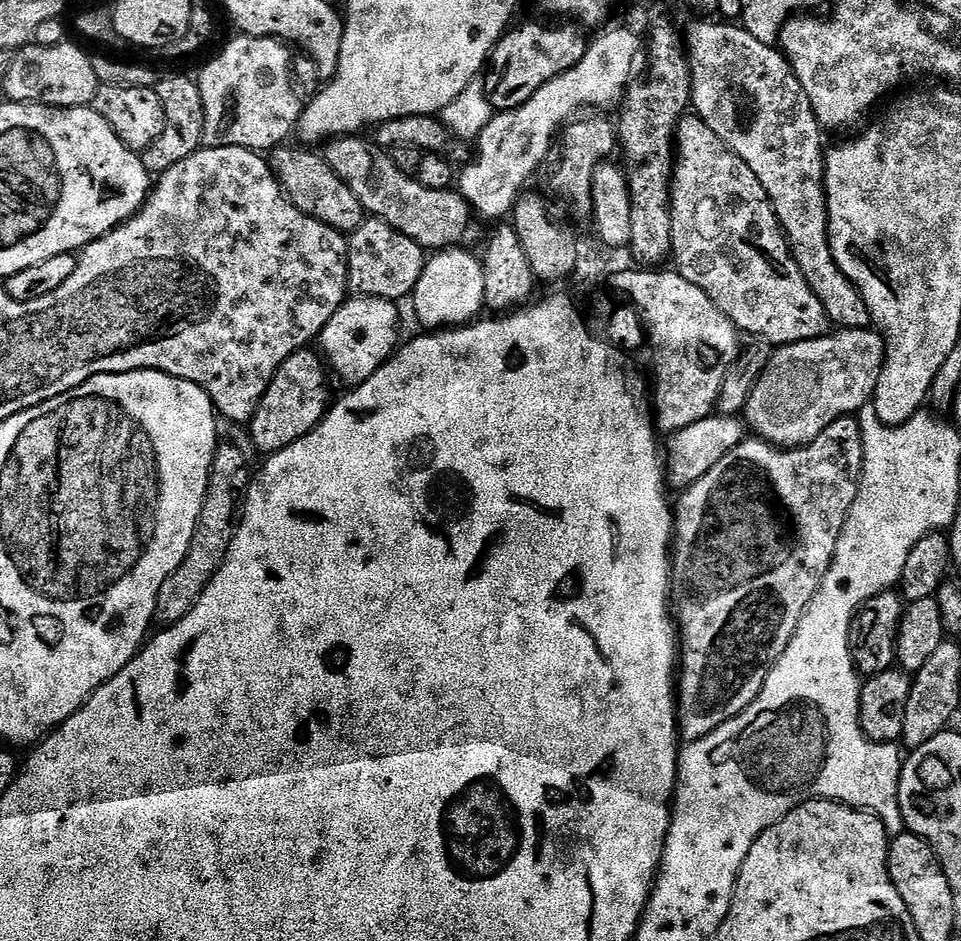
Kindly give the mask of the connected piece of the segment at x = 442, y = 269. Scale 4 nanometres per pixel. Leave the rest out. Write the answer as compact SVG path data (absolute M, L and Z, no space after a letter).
M445 247L443 250L427 257L421 277L418 278L414 291L417 318L426 320L430 324L436 322L440 324L438 326L463 326L475 321L480 314L478 313L480 307L484 304L484 292L487 293L489 291L488 277L484 275L484 265L481 257L479 255L471 256L464 248L452 247Z

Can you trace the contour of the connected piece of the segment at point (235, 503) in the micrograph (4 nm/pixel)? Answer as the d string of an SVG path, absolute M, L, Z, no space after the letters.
M251 435L232 436L229 440L221 439L217 443L216 457L212 463L212 476L208 479L208 493L204 499L202 514L196 527L196 533L190 542L190 550L186 554L186 558L182 558L182 566L174 574L170 574L170 578L166 578L166 582L158 594L156 611L161 617L163 615L172 616L168 618L179 618L183 616L195 604L197 598L203 594L204 587L212 580L212 575L222 566L222 562L232 545L236 527L240 524L240 517L248 498L248 488L254 479L254 469L257 467L256 456L258 457L258 449L256 447L256 441Z

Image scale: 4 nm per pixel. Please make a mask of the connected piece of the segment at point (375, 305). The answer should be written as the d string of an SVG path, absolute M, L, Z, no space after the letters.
M349 295L318 335L319 343L324 346L323 353L328 354L329 363L332 362L340 372L360 372L363 368L375 370L398 346L396 335L400 332L400 312L396 309L397 301L381 295L363 295Z

